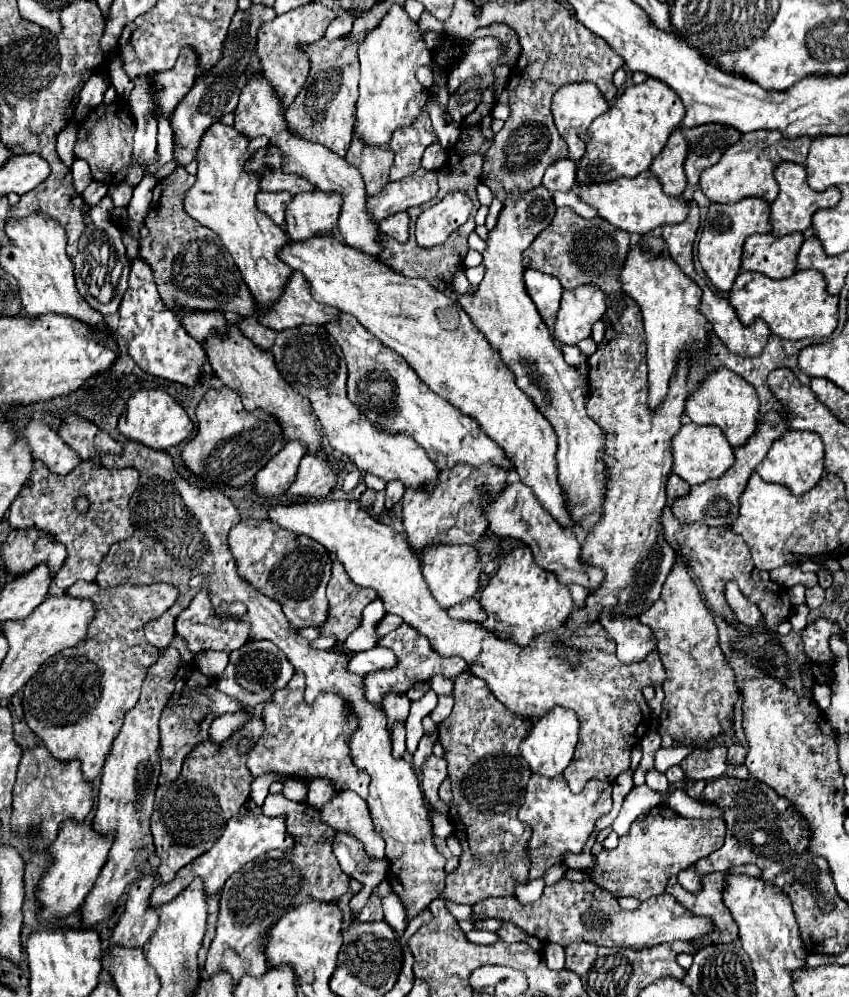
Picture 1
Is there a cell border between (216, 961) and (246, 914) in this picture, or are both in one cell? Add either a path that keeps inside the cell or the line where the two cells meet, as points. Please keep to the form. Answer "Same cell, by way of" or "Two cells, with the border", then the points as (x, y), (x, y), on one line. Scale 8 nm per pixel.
Same cell, by way of (217, 946), (231, 932)

